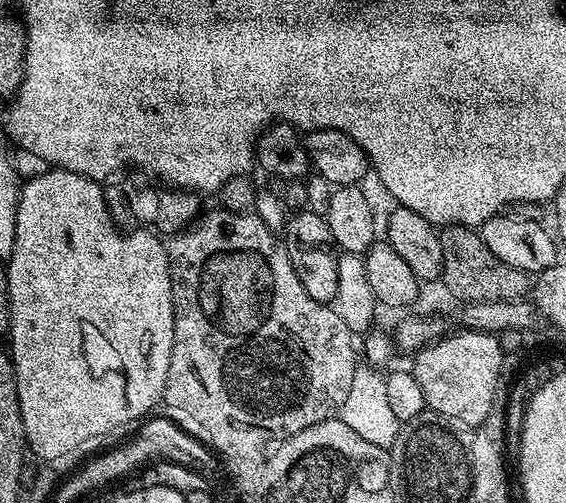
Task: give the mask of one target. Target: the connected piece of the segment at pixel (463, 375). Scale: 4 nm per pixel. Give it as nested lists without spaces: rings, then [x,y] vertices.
[[[478,330],[462,331],[455,339],[436,338],[414,352],[413,370],[421,384],[421,393],[425,393],[428,408],[477,428],[493,407],[498,370],[504,354],[498,334]]]

